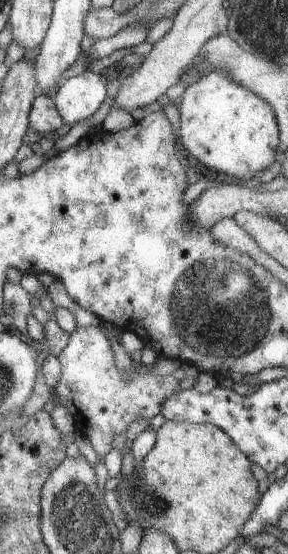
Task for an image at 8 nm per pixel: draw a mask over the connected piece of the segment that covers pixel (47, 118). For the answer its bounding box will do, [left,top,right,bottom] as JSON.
[29,94,64,134]

